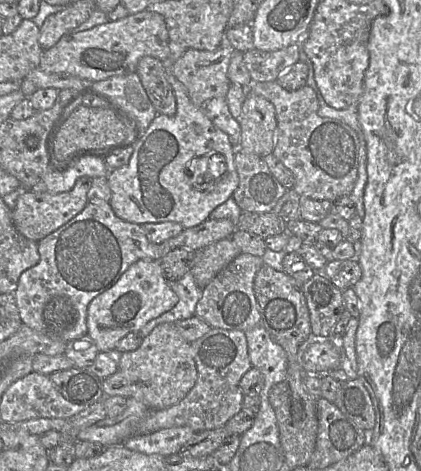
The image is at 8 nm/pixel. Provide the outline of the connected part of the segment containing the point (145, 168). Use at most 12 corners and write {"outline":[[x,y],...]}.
{"outline":[[174,76],[110,205],[136,224],[209,219],[239,184],[237,148]]}

